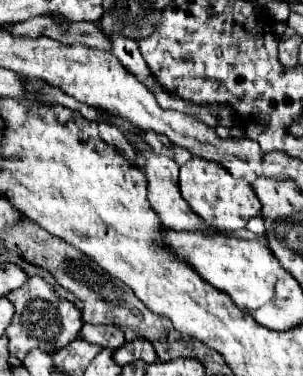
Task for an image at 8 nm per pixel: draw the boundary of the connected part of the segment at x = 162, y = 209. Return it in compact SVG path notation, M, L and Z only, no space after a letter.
M140 150L140 154L146 158L146 180L148 180L148 200L154 208L154 212L160 216L162 226L166 228L174 228L174 230L202 230L208 232L204 228L204 220L200 216L196 216L190 208L186 208L186 200L182 200L180 190L178 190L178 164L170 158L162 158L158 154L154 154L152 150Z

